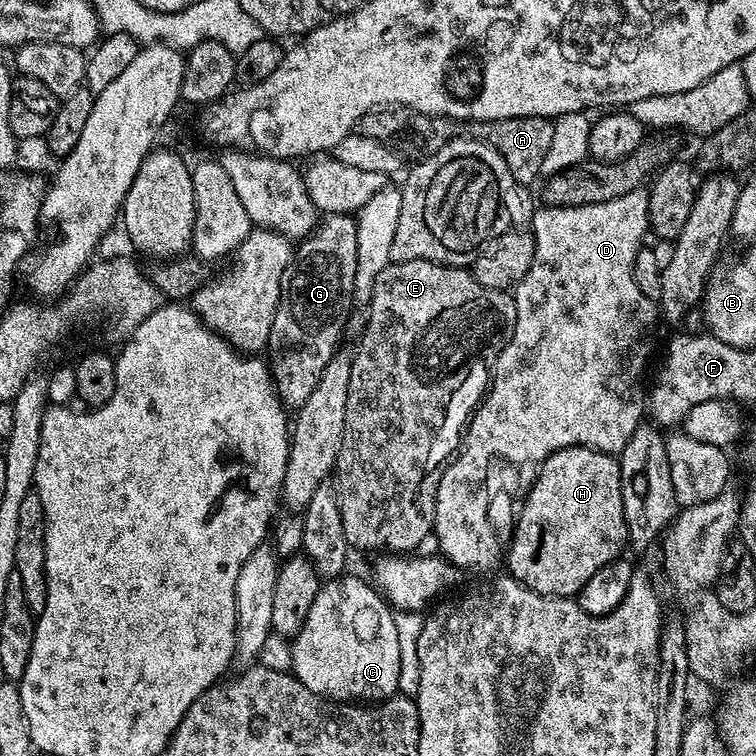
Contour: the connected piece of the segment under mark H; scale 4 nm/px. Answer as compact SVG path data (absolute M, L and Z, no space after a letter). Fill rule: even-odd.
M558 448L556 453L549 453L545 458L531 484L532 489L528 492L528 501L525 502L524 509L521 512L519 509L512 538L506 549L506 564L508 560L507 575L543 596L575 597L582 590L582 586L586 586L586 582L590 582L590 578L594 578L594 574L598 574L598 570L602 570L602 566L606 566L610 561L617 559L623 553L620 551L626 548L629 543L626 518L623 517L622 478L620 477L619 459L613 453L600 452L596 448Z

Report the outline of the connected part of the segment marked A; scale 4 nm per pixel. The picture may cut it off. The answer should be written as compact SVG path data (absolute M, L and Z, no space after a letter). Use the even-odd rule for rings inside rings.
M399 106L375 108L366 113L359 122L358 130L366 138L375 138L390 146L404 158L433 156L451 140L481 140L502 154L506 166L510 166L510 174L514 174L517 182L525 186L532 186L536 179L541 179L543 163L554 139L553 121L546 116L515 116L505 120L451 120L445 116L431 116Z

